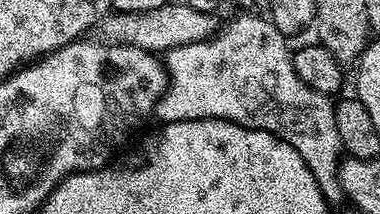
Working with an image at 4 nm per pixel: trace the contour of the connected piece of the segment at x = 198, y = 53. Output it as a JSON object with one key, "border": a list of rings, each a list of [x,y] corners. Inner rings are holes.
{"border":[[[236,16],[228,27],[221,29],[212,37],[176,46],[167,51],[166,69],[168,87],[158,100],[154,111],[157,123],[181,122],[182,120],[198,120],[199,118],[221,118],[251,130],[265,130],[290,144],[306,160],[310,172],[314,172],[314,180],[318,180],[318,188],[325,198],[337,197],[338,183],[336,171],[342,158],[342,147],[338,136],[338,124],[334,124],[336,111],[333,99],[322,92],[314,92],[294,72],[292,63],[293,51],[288,50],[289,39],[278,28],[274,28],[271,20],[264,16]]]}

